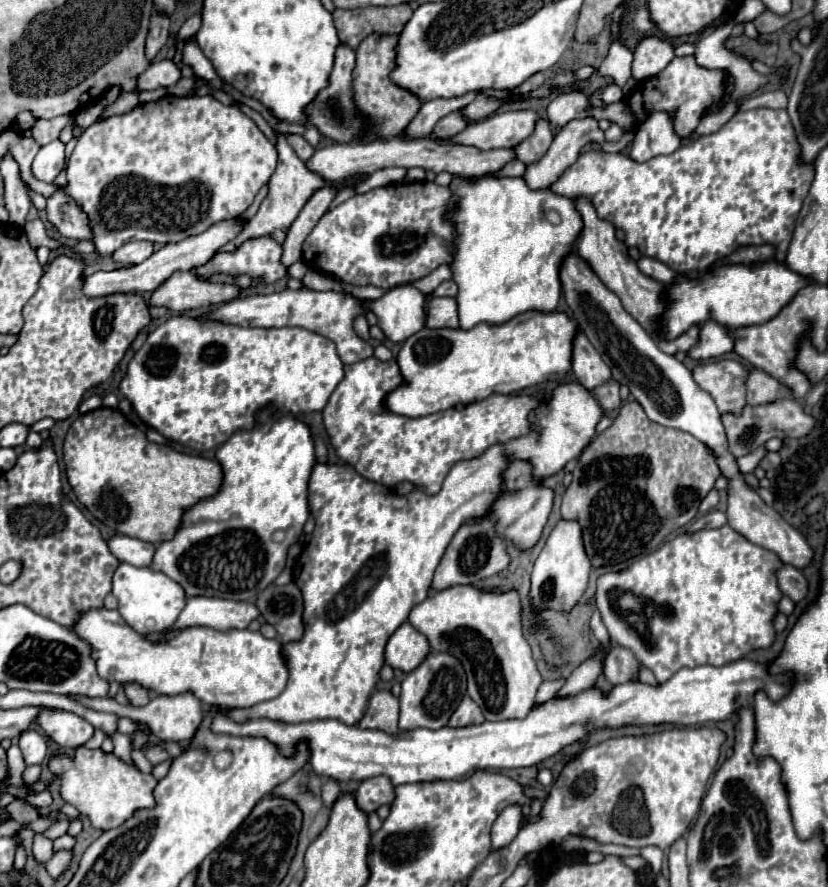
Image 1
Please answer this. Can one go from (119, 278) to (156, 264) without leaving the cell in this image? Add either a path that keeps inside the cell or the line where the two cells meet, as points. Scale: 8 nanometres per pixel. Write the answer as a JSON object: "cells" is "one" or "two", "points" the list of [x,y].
{"cells":"one","points":[[137,271]]}

